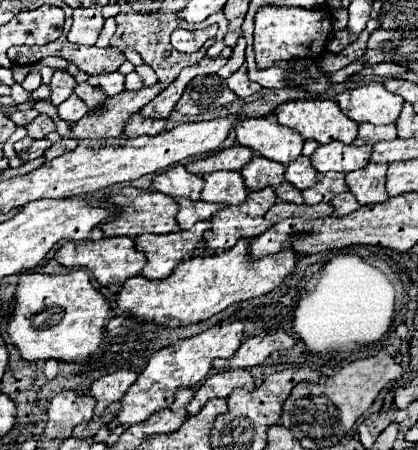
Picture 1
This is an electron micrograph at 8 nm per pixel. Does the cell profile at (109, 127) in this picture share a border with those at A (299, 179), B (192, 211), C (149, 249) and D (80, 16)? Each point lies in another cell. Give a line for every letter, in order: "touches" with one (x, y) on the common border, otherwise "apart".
A: apart
B: apart
C: apart
D: apart

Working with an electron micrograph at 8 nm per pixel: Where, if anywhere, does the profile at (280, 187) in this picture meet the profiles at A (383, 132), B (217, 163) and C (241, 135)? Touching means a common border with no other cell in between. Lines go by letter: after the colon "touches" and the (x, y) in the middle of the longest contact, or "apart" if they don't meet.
A: apart
B: touches (247, 163)
C: touches (270, 159)

